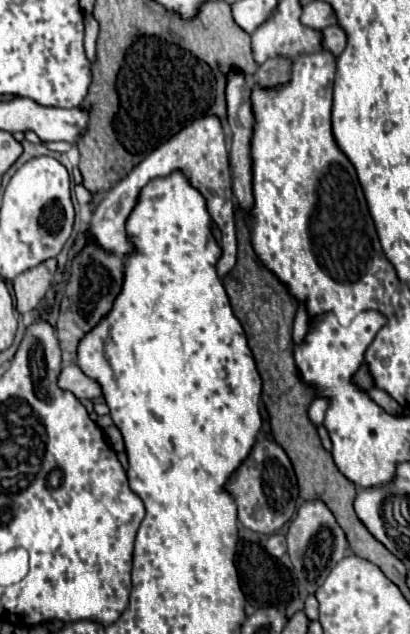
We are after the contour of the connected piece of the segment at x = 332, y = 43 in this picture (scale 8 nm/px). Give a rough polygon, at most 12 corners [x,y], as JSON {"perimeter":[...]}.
{"perimeter":[[339,25],[323,29],[323,47],[335,57],[343,53],[347,37]]}

